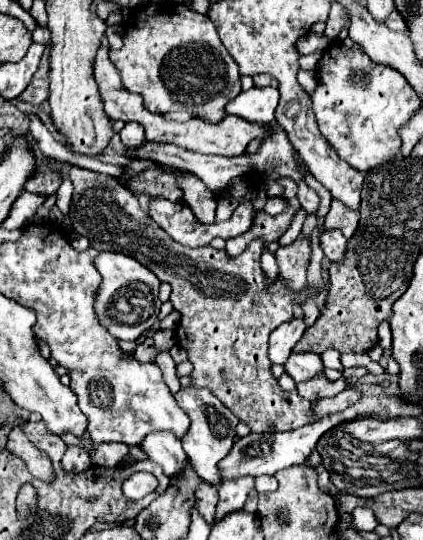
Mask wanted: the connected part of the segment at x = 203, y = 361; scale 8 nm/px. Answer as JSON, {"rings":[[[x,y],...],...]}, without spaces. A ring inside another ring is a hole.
{"rings":[[[72,166],[70,178],[74,182],[70,208],[72,228],[78,234],[90,238],[92,248],[98,248],[100,252],[112,250],[132,256],[140,260],[140,264],[150,268],[162,282],[168,282],[172,286],[170,302],[174,304],[174,310],[182,314],[182,320],[176,326],[176,340],[188,352],[188,360],[194,366],[192,384],[210,388],[226,406],[232,408],[238,420],[246,422],[252,428],[252,432],[266,432],[270,426],[276,426],[278,432],[290,432],[304,424],[310,424],[310,402],[302,400],[296,390],[282,390],[272,374],[272,364],[266,358],[266,348],[270,332],[280,324],[292,320],[292,306],[302,306],[314,292],[310,288],[290,290],[280,278],[276,278],[272,286],[266,284],[266,276],[260,265],[260,257],[265,248],[264,240],[253,240],[240,256],[230,256],[226,250],[214,250],[210,246],[186,248],[176,240],[170,240],[170,236],[166,236],[166,232],[162,232],[162,228],[158,228],[158,224],[138,206],[136,196],[132,192],[126,192],[126,188],[122,188],[122,184],[114,176]]]}

